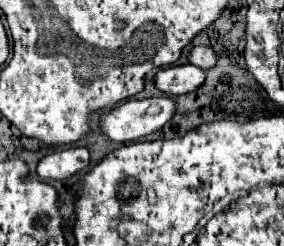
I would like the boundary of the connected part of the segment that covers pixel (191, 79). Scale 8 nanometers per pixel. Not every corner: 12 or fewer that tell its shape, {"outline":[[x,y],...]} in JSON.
{"outline":[[193,64],[169,66],[153,84],[177,96],[199,88],[205,72]]}

